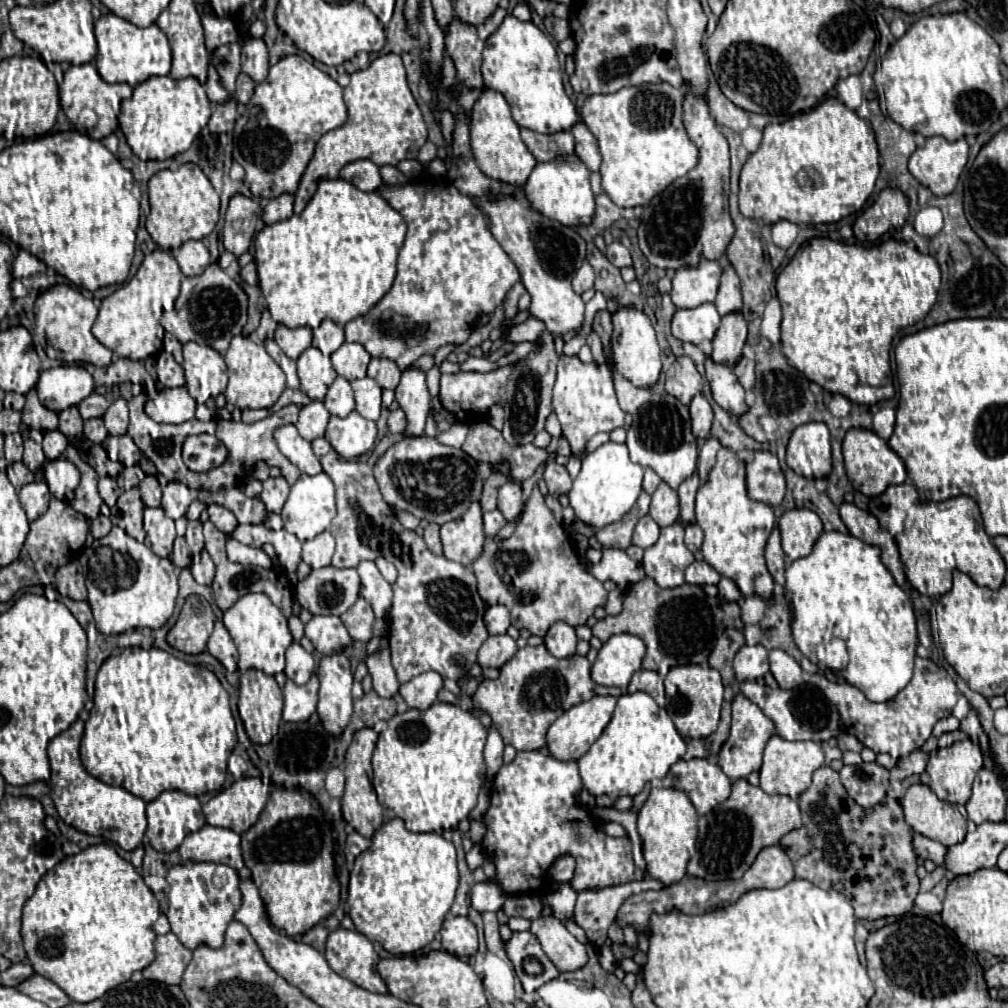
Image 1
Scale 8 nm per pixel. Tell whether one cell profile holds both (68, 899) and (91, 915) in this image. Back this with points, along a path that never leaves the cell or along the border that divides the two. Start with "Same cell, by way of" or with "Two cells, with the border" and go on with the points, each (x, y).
Same cell, by way of (82, 903)

